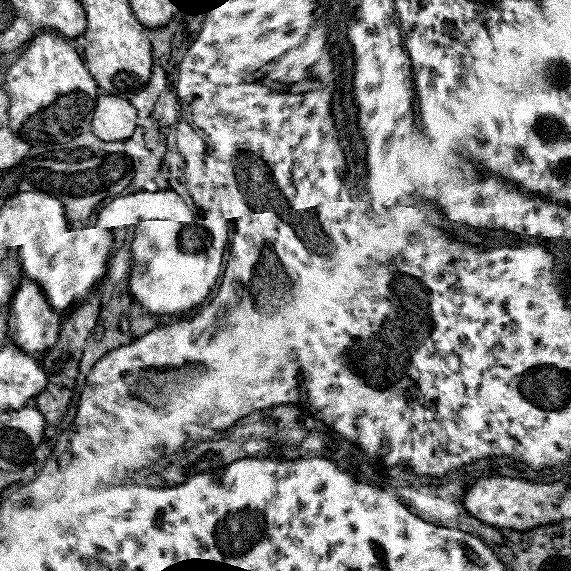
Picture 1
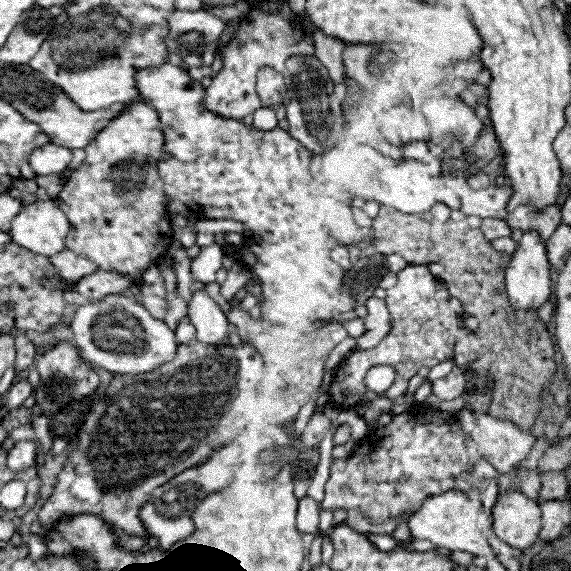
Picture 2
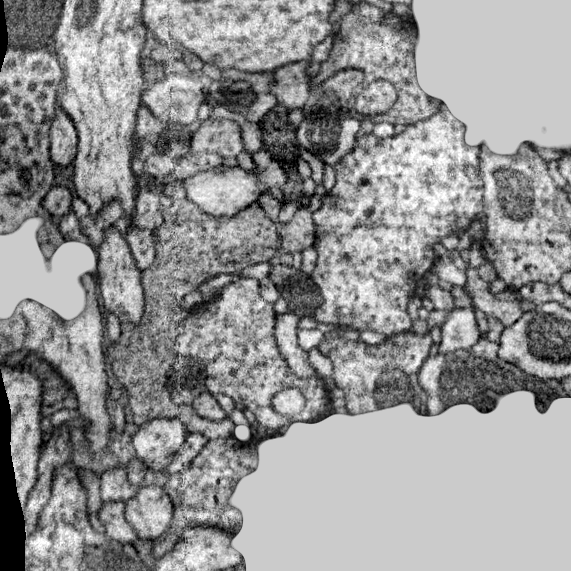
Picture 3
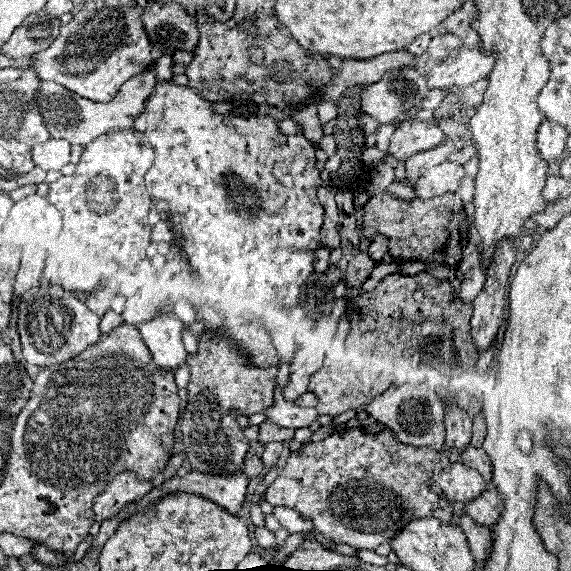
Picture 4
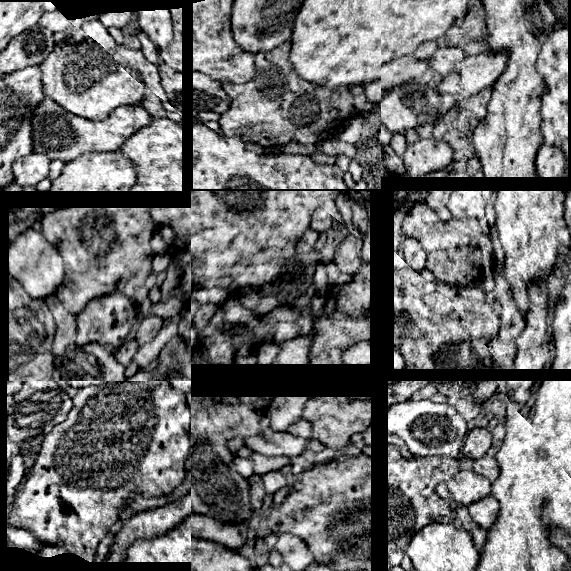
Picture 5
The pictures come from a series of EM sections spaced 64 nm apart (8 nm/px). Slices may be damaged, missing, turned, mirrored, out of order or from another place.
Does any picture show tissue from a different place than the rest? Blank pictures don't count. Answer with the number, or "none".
1

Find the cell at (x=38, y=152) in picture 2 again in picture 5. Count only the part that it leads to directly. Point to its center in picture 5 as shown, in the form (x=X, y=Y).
(x=30, y=170)

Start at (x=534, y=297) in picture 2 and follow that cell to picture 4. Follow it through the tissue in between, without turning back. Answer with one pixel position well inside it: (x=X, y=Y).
(x=486, y=318)

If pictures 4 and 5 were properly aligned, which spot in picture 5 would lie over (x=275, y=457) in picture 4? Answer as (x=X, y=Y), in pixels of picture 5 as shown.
(x=279, y=489)

